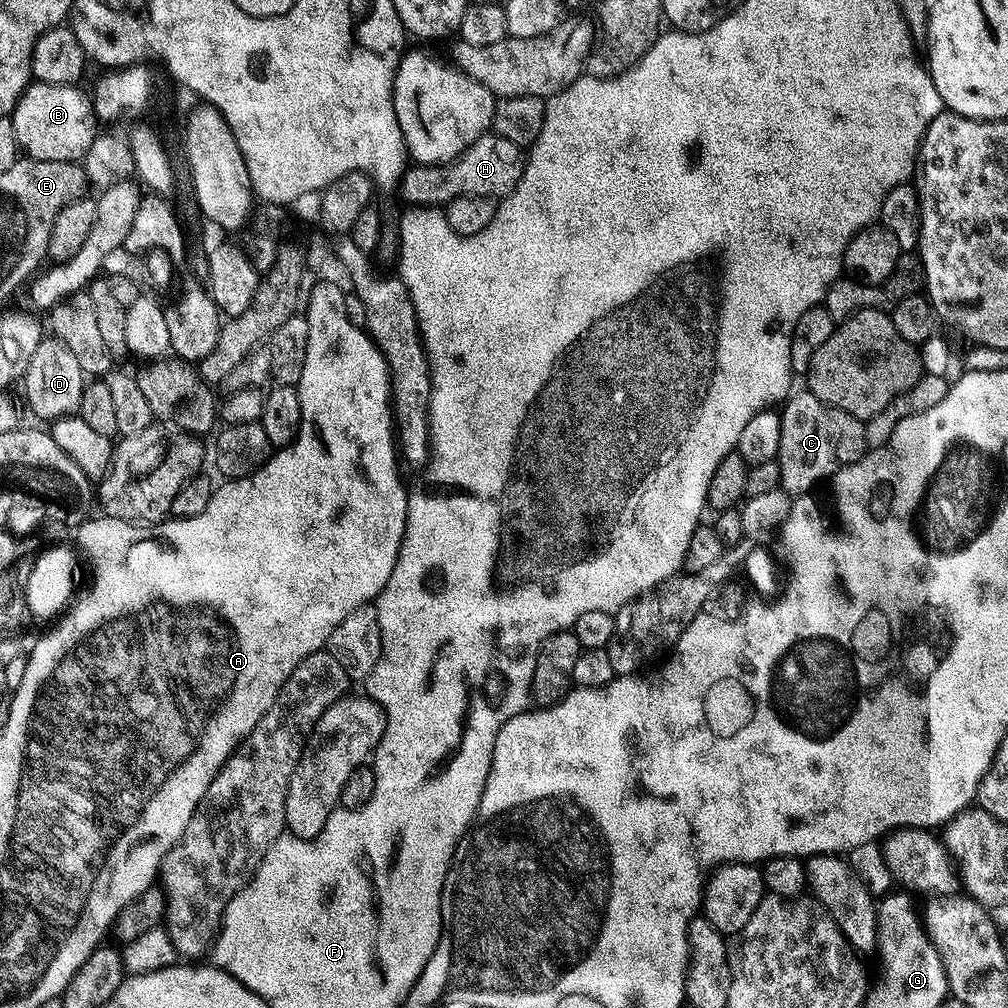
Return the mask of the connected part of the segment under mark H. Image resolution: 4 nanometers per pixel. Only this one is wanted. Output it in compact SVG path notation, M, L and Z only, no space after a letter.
M495 134L479 136L450 164L422 164L405 171L398 189L408 206L446 206L459 196L503 198L516 189L524 173L525 153L521 145Z

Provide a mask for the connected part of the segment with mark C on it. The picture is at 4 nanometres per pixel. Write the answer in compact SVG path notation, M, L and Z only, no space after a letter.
M801 390L793 391L783 401L779 409L780 425L782 426L782 439L778 442L778 454L776 461L780 467L780 487L795 498L811 493L815 484L827 481L836 475L845 464L858 462L866 454L868 443L864 433L864 421L852 417L846 410L835 408L824 401L820 401L812 392Z

